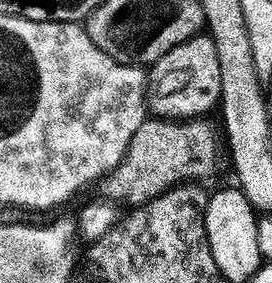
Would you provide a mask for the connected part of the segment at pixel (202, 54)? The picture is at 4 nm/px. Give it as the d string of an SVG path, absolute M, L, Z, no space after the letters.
M201 35L174 47L170 55L162 58L158 64L151 66L148 73L148 108L157 118L166 121L187 121L204 119L211 109L215 110L222 95L222 63L218 63L218 47L214 47L211 36Z

